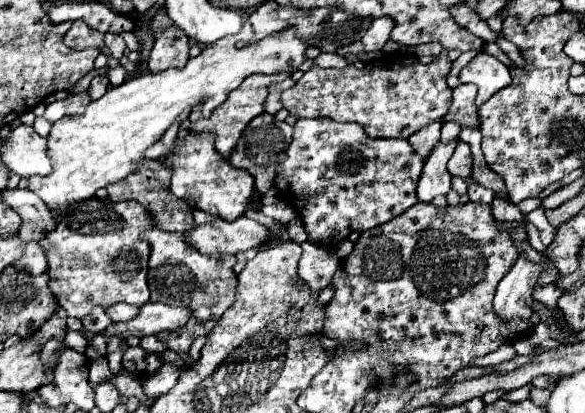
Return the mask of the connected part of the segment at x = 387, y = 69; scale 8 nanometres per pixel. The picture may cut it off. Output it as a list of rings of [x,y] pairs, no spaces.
[[[384,54],[366,62],[364,68],[356,68],[352,64],[342,70],[314,66],[294,84],[294,88],[282,92],[280,100],[284,108],[298,118],[334,118],[338,122],[358,122],[364,132],[374,138],[408,138],[422,126],[440,120],[446,114],[452,98],[452,88],[446,84],[448,72],[450,60],[446,56],[438,56],[434,62],[422,64],[420,60],[400,62],[400,56]]]

